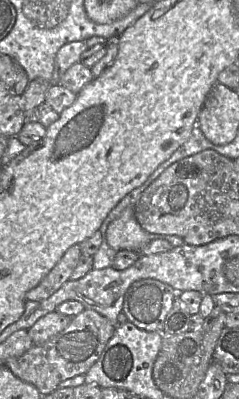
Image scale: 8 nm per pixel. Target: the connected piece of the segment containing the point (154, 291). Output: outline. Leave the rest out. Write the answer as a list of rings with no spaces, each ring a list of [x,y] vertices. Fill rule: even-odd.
[[[147,278],[134,282],[124,296],[123,310],[127,320],[148,332],[162,332],[165,319],[178,293],[168,284]]]

